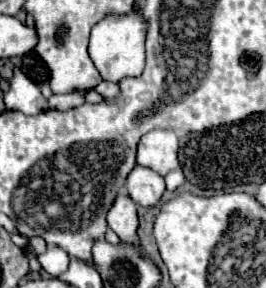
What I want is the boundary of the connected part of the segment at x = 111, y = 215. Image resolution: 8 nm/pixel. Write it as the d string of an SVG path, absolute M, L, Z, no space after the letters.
M119 194L107 212L109 228L121 240L137 240L137 206L127 194Z

